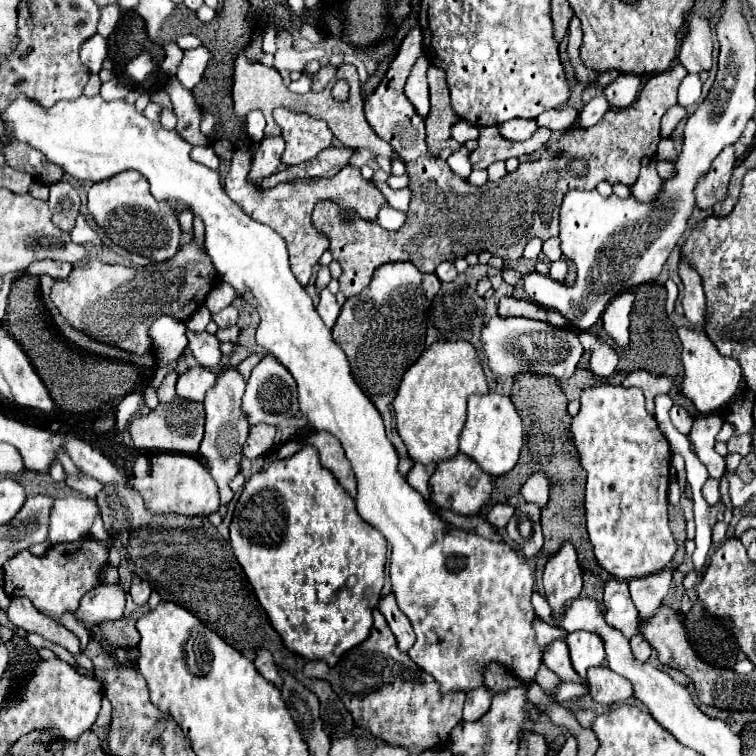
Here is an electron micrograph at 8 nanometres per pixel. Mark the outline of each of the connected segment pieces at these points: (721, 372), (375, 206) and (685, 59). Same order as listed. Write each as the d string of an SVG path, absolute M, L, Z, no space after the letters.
M679 328L679 338L683 344L683 352L681 352L681 362L683 362L683 380L681 380L681 392L695 404L695 408L699 412L711 412L717 410L721 406L725 406L739 388L741 382L741 368L739 364L735 364L735 360L721 356L717 352L717 348L713 346L713 342L695 330L689 328Z
M245 148L235 150L233 164L231 164L231 170L229 170L229 174L223 182L223 188L225 188L227 196L233 202L237 202L249 216L253 216L257 222L263 222L263 224L271 226L275 232L279 232L283 236L283 240L287 244L287 250L289 250L291 272L301 282L301 286L307 286L309 276L313 272L313 266L317 264L321 254L329 248L329 236L319 232L311 222L313 206L319 200L335 200L341 206L355 210L365 220L377 220L379 208L383 208L387 204L381 190L373 182L363 180L361 172L357 168L351 168L351 166L345 166L333 178L295 180L295 182L287 182L283 186L275 186L271 190L263 190L259 184L251 184L251 180L247 180L247 172L249 172L247 154L249 152Z
M691 14L689 34L683 38L679 48L679 62L687 68L689 74L701 74L711 70L711 50L713 50L713 32L709 22L701 16Z

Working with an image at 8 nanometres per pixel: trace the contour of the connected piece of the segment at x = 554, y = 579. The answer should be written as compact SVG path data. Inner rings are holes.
M569 542L547 560L543 588L553 618L559 622L563 612L567 612L567 602L579 598L581 592L581 568L575 556L575 548Z

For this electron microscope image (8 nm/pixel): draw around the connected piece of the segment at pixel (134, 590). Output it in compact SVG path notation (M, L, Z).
M133 576L133 580L131 580L131 590L129 590L129 594L131 594L131 598L135 600L135 604L143 606L143 604L147 604L147 600L149 600L149 594L151 594L151 586L149 586L147 582L139 580L137 576Z

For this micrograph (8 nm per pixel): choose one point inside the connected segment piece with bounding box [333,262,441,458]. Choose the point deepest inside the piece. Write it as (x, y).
(382, 331)

